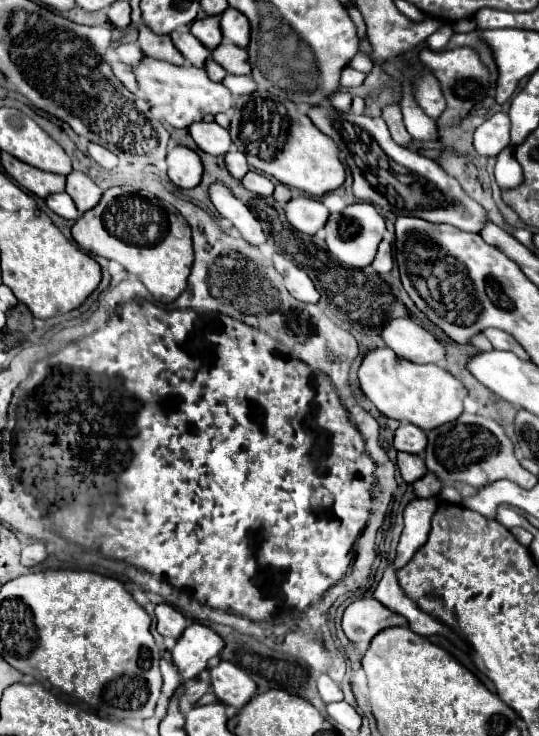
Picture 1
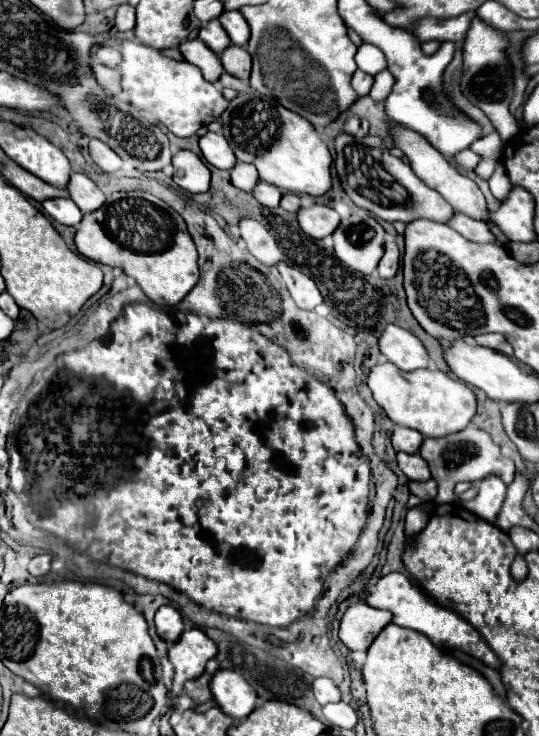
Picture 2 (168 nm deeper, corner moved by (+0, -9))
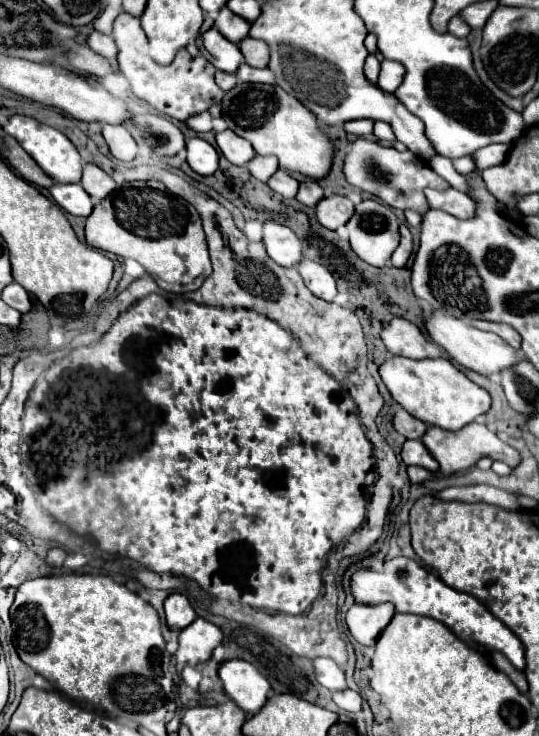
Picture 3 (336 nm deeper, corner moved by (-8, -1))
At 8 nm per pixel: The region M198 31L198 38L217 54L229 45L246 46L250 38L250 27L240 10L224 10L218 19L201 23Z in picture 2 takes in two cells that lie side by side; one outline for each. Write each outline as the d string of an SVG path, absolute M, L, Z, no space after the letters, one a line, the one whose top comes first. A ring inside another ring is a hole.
M224 10L218 20L221 22L223 30L228 33L232 45L246 46L246 42L250 38L250 27L240 10Z
M218 19L201 23L198 31L198 38L204 41L211 50L215 50L217 54L222 53L229 45L232 45L228 33L223 30Z

